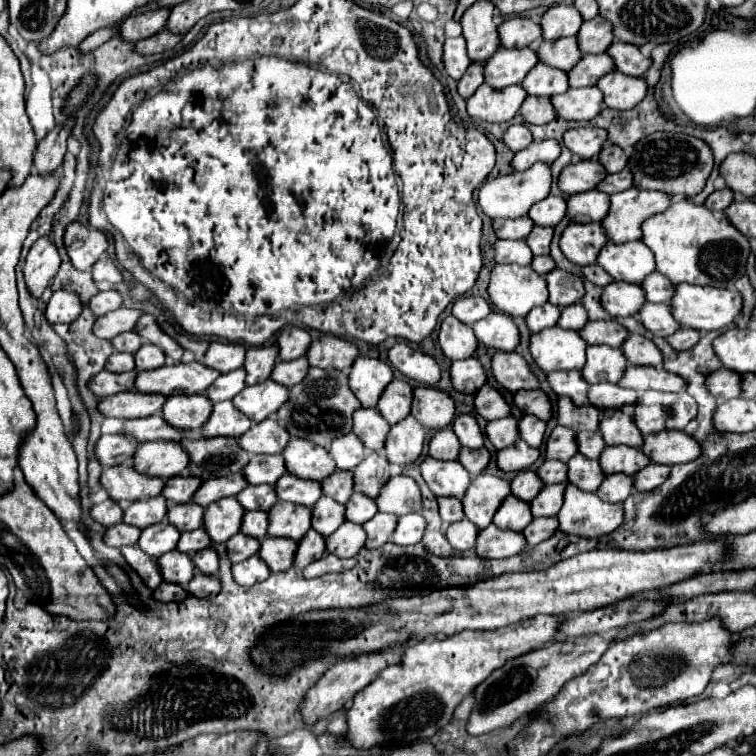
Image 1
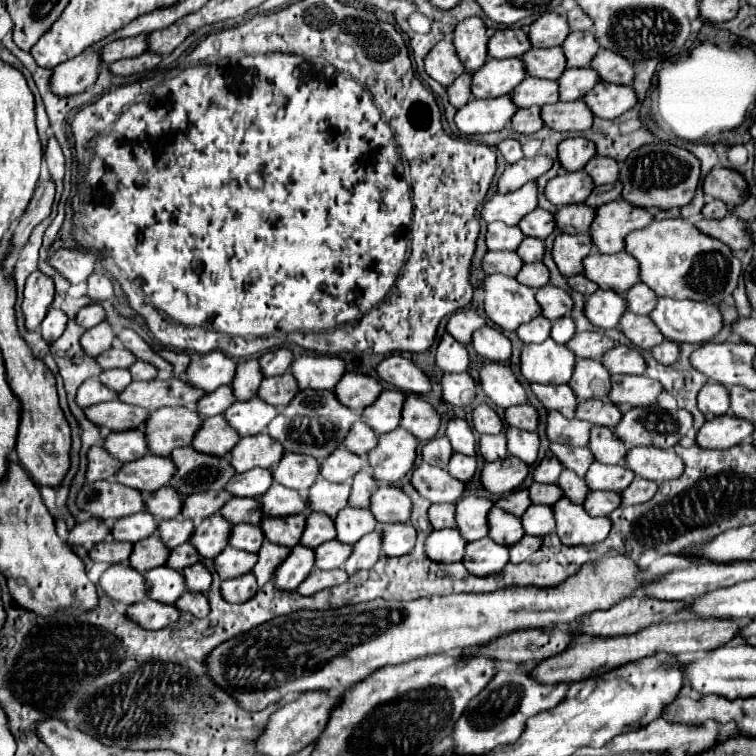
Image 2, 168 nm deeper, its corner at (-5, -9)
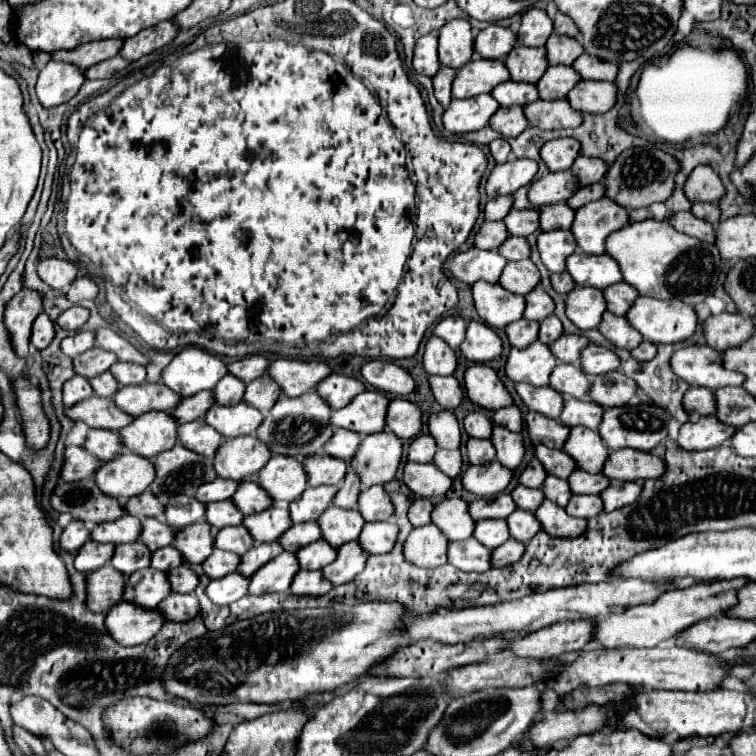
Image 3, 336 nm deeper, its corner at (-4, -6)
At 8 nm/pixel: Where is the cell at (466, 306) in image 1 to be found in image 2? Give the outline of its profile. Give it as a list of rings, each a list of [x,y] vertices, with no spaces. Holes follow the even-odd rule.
[[[468,309],[468,311],[458,311],[450,317],[448,325],[446,325],[446,331],[456,337],[458,343],[464,343],[468,345],[470,339],[472,339],[472,333],[476,329],[480,329],[482,325],[486,325],[486,319],[480,317],[474,309]]]

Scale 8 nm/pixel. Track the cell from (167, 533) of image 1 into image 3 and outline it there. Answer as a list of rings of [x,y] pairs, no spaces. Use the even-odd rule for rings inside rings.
[[[137,540],[135,544],[119,544],[115,548],[111,564],[125,576],[131,576],[133,572],[151,564],[151,550],[147,550],[145,544],[141,544],[141,540]]]

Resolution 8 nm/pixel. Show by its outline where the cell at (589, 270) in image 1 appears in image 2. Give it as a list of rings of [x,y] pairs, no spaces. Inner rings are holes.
[[[580,273],[580,275],[572,275],[572,277],[568,277],[566,281],[568,281],[568,285],[570,285],[574,291],[582,293],[584,297],[592,295],[592,291],[596,291],[596,289],[598,289],[598,287],[596,287],[596,283],[592,283],[590,279],[586,279],[582,273]]]

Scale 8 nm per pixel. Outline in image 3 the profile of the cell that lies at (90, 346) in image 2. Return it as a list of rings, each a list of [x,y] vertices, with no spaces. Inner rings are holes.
[[[75,332],[71,336],[67,336],[63,342],[61,342],[61,350],[69,356],[69,358],[75,358],[79,354],[83,354],[85,350],[89,350],[91,346],[95,344],[95,336],[93,332]]]

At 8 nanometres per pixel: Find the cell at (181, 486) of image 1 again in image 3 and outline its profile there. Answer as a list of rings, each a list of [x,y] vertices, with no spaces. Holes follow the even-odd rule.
[[[147,490],[139,496],[133,496],[131,500],[125,502],[125,512],[131,514],[131,516],[139,516],[139,518],[145,518],[145,516],[153,516],[153,518],[163,518],[163,504],[157,500],[157,496]]]

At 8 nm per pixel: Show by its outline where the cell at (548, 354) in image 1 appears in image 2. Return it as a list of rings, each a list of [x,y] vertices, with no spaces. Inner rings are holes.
[[[546,339],[540,345],[524,345],[520,355],[520,371],[528,383],[560,385],[568,383],[576,357],[564,345]]]

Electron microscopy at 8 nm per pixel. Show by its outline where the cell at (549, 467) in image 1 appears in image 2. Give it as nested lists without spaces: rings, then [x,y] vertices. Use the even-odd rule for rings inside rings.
[[[532,483],[528,487],[532,503],[542,503],[542,505],[552,505],[562,497],[562,491],[556,483]]]

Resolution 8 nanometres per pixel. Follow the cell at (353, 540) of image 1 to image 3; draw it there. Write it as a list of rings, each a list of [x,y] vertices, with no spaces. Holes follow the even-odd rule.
[[[317,540],[315,544],[307,544],[307,548],[301,548],[297,552],[299,566],[305,570],[321,570],[327,564],[331,564],[337,556],[337,550],[327,544],[325,540]]]

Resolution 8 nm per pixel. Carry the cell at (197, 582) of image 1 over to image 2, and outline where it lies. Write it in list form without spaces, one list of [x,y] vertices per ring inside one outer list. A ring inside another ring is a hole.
[[[186,591],[174,605],[180,607],[182,613],[192,613],[196,617],[206,617],[210,613],[210,603],[208,603],[208,597],[204,593]]]

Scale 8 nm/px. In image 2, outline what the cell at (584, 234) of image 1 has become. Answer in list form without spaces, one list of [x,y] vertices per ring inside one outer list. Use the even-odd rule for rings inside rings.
[[[560,233],[552,245],[552,259],[564,277],[578,275],[582,271],[582,259],[592,251],[590,235]]]

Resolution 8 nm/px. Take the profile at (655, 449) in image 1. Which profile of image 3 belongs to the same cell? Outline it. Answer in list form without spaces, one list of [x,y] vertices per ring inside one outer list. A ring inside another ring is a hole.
[[[621,448],[611,452],[603,468],[603,474],[611,476],[611,480],[633,480],[633,482],[659,478],[665,472],[667,468],[663,458],[635,448]]]

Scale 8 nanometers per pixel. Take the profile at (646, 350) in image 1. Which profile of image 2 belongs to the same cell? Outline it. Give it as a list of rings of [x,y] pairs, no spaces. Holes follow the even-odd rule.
[[[616,345],[610,351],[606,351],[600,357],[600,363],[604,363],[606,371],[610,375],[626,373],[626,375],[642,375],[646,365],[640,355],[640,351],[632,345]]]

